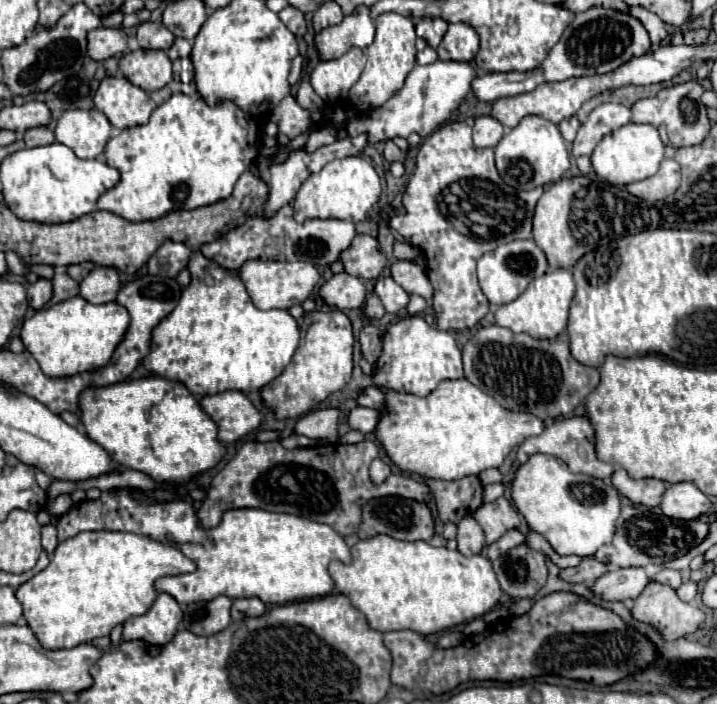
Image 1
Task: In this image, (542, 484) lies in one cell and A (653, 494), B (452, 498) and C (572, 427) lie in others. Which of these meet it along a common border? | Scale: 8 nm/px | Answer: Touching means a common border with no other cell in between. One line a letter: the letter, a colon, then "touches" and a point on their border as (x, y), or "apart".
A: touches (616, 490)
B: apart
C: touches (565, 463)

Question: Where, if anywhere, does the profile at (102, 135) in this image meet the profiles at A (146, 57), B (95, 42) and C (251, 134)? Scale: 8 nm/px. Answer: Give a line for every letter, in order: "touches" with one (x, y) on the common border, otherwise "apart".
A: apart
B: apart
C: touches (105, 144)

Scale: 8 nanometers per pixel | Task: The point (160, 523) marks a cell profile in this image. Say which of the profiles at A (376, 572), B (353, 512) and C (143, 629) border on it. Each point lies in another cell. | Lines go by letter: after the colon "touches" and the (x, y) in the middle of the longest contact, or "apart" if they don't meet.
A: touches (342, 562)
B: touches (272, 511)
C: touches (173, 597)

